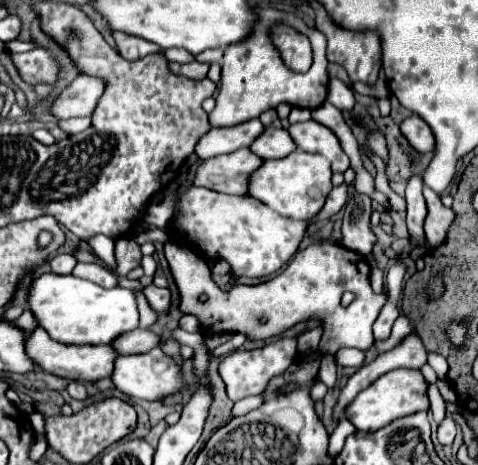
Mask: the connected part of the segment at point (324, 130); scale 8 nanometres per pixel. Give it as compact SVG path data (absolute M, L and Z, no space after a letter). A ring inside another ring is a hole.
M315 120L297 122L287 128L295 146L303 152L319 152L331 160L333 172L345 172L349 168L349 158L341 150L337 136L323 124Z

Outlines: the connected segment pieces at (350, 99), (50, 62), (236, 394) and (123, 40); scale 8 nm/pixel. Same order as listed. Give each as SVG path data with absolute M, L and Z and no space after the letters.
M333 77L328 84L328 101L342 111L349 111L355 106L355 96L341 80Z
M29 50L23 54L13 54L13 64L21 72L21 78L29 84L55 84L57 80L57 64L47 50Z
M281 338L277 342L267 344L265 348L249 350L249 352L233 352L227 358L221 358L219 372L223 382L227 384L227 396L237 402L247 396L257 396L263 392L263 388L269 384L269 380L291 366L291 362L297 360L297 340L295 338Z
M113 32L113 36L115 36L115 42L117 42L117 52L125 60L141 60L149 54L161 52L161 48L157 44L147 42L143 38L137 38L137 36L129 36L129 34L123 34L123 32Z

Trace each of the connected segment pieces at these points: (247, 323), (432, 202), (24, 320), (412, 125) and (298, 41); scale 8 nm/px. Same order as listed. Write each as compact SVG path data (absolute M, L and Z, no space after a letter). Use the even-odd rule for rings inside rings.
M171 240L165 244L165 258L181 296L179 310L183 314L193 314L199 320L205 336L245 334L249 342L257 342L279 336L309 318L318 318L323 328L319 345L323 354L337 354L337 350L345 346L367 350L373 344L371 326L385 304L385 294L373 292L367 258L355 250L347 250L333 242L317 242L297 252L277 278L257 286L231 286L229 290L221 290L213 282L205 260L185 248L179 248ZM343 292L355 294L355 300L347 306L341 304ZM201 294L209 296L207 302L199 302ZM259 318L267 318L267 322L261 324Z
M423 186L423 196L427 200L427 218L425 218L425 240L429 242L429 248L437 248L447 234L447 228L453 220L453 210L445 208L441 204L439 194L435 194L431 188Z
M23 310L23 314L17 320L13 320L11 324L17 326L17 328L21 328L21 330L25 330L25 332L29 332L29 330L35 330L37 320L35 320L35 316L29 310Z
M411 116L407 120L401 122L401 132L403 136L409 140L409 144L413 148L417 148L419 152L431 152L435 148L435 136L431 132L431 128L427 126L427 122L419 116Z
M273 24L271 28L271 42L281 54L281 60L287 68L295 72L307 72L312 64L310 42L306 35L293 30L287 24Z

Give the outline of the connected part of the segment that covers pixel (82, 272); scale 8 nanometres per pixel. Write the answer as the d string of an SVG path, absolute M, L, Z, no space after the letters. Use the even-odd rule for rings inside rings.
M79 262L79 264L75 266L75 270L73 270L73 276L85 278L85 280L89 280L89 282L95 282L95 284L101 286L101 288L115 288L115 286L117 286L115 276L113 276L111 272L107 274L101 266L95 266L95 264L83 264L83 262Z

